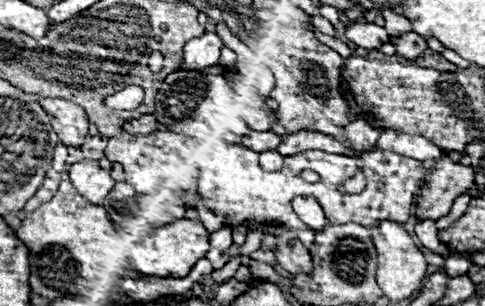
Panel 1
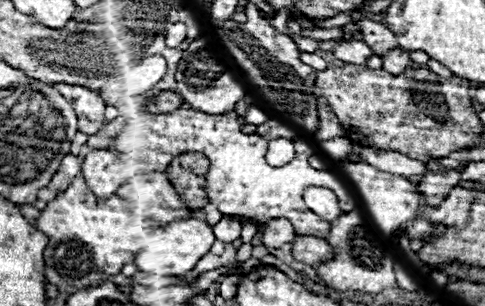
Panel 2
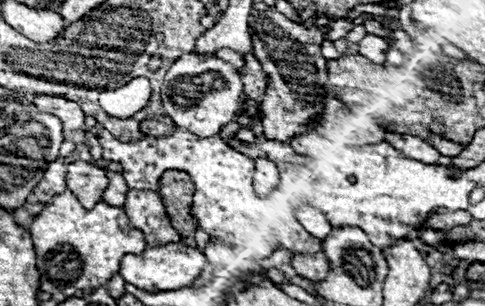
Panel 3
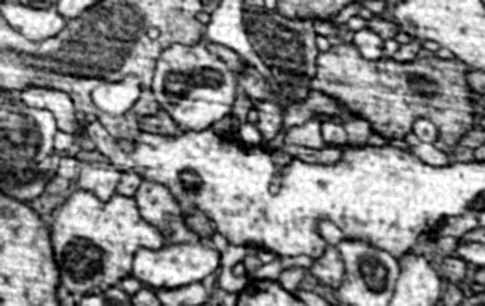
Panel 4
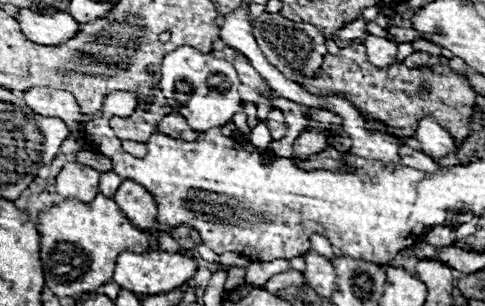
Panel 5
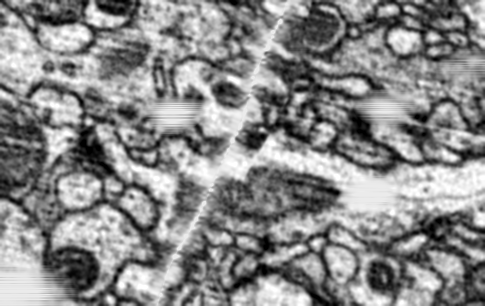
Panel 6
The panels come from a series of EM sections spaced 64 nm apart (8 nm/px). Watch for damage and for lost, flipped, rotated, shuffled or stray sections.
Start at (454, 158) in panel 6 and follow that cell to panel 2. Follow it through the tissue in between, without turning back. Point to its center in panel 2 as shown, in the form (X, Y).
(397, 165)

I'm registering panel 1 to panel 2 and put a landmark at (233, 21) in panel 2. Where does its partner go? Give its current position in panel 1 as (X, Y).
(252, 13)

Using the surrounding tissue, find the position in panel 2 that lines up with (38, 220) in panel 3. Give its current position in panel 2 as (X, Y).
(50, 212)

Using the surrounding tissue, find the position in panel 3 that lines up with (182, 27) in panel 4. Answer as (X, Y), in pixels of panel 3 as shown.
(190, 32)

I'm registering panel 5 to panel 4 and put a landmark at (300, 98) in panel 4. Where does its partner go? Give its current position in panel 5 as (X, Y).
(307, 104)

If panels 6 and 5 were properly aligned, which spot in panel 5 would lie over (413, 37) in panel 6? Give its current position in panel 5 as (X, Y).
(392, 48)

